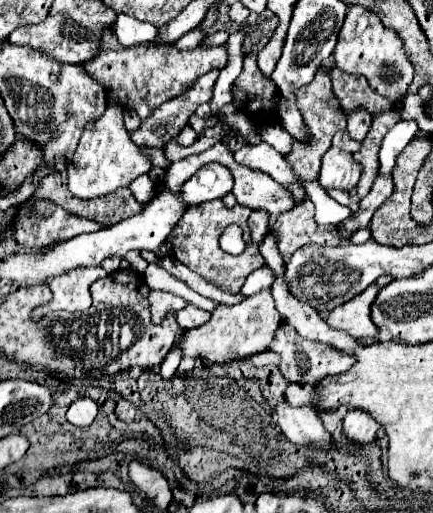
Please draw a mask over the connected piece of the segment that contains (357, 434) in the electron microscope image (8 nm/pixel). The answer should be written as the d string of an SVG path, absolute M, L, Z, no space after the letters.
M351 409L351 411L347 411L347 415L343 419L343 435L357 447L373 443L377 429L379 429L379 423L365 411Z

